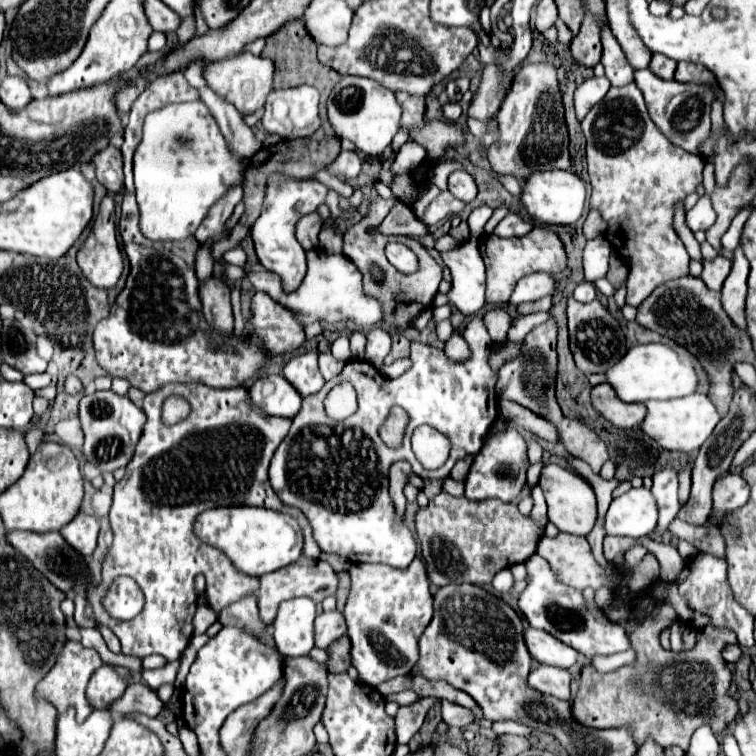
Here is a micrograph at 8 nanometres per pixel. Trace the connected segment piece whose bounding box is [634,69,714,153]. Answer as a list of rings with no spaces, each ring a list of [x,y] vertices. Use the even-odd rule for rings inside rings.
[[[640,69],[634,73],[634,81],[638,85],[638,89],[642,91],[644,99],[646,99],[646,107],[650,111],[650,117],[652,121],[660,127],[660,131],[678,147],[682,147],[684,151],[688,153],[696,153],[700,143],[708,137],[710,133],[710,103],[714,101],[714,93],[708,85],[694,85],[694,83],[678,83],[678,81],[664,81],[664,79],[658,79],[650,69]]]

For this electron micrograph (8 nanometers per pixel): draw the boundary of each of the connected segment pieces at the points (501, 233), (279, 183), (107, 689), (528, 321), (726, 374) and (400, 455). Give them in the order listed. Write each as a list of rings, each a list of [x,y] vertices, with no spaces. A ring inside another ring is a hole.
[[[508,213],[494,229],[494,233],[498,237],[522,237],[526,233],[532,231],[532,223],[530,221],[524,221],[518,213]]]
[[[272,173],[266,181],[266,193],[264,193],[264,207],[256,223],[250,227],[250,235],[254,241],[256,257],[260,265],[272,273],[276,273],[282,281],[284,291],[292,293],[298,289],[298,285],[304,279],[306,273],[306,259],[304,249],[296,247],[296,235],[294,227],[298,219],[308,213],[314,213],[318,205],[324,203],[326,197],[326,185],[314,181],[314,179],[292,179],[284,173]]]
[[[102,665],[86,687],[88,703],[92,703],[92,709],[108,709],[116,699],[120,699],[120,695],[124,695],[124,689],[124,679],[120,679],[110,665]]]
[[[550,311],[546,313],[530,313],[530,315],[519,315],[515,318],[508,331],[507,340],[518,342],[536,327],[542,325],[550,317]]]
[[[678,277],[654,289],[652,295],[638,305],[636,321],[642,327],[656,331],[686,347],[692,355],[698,357],[700,363],[708,363],[708,397],[712,399],[712,403],[716,403],[720,415],[724,415],[726,405],[728,401],[732,401],[734,395],[732,369],[736,363],[754,363],[754,351],[750,337],[740,335],[732,319],[728,319],[728,313],[720,303],[720,293],[708,289],[700,277]]]
[[[482,313],[474,315],[472,321],[466,325],[464,339],[472,349],[472,359],[468,359],[466,363],[452,363],[452,361],[444,359],[444,351],[434,349],[434,347],[424,345],[424,343],[412,343],[412,355],[410,355],[412,369],[408,369],[404,375],[387,379],[370,363],[348,361],[338,377],[326,381],[326,385],[318,393],[314,393],[302,401],[300,413],[292,419],[292,427],[290,427],[288,435],[284,437],[284,441],[280,443],[280,447],[276,449],[276,453],[272,457],[270,483],[272,483],[272,489],[276,491],[276,495],[280,497],[282,503],[298,507],[306,515],[306,519],[312,527],[314,541],[318,543],[318,547],[324,553],[342,555],[352,563],[386,563],[386,565],[400,567],[400,569],[408,567],[410,561],[416,557],[418,544],[415,535],[408,531],[406,525],[394,527],[394,503],[388,495],[388,467],[394,461],[406,460],[411,464],[415,474],[422,479],[444,479],[450,475],[458,459],[466,457],[468,453],[482,449],[484,437],[488,435],[492,423],[498,417],[498,396],[495,391],[496,371],[490,369],[490,365],[488,365],[488,355],[490,355],[488,347],[492,345],[492,339],[484,327]],[[342,381],[352,383],[352,387],[356,389],[358,411],[352,417],[338,423],[326,415],[324,397],[328,395],[328,391],[334,385],[338,385]],[[396,405],[406,409],[408,425],[404,431],[402,445],[392,449],[380,439],[378,431],[384,425],[384,421],[388,419],[390,409]],[[422,423],[438,429],[452,443],[452,449],[450,449],[446,463],[436,470],[424,469],[414,457],[412,447],[410,447],[412,431]]]

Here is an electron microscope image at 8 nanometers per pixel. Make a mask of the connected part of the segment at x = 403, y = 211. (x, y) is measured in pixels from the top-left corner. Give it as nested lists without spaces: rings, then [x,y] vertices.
[[[402,201],[388,213],[388,217],[378,225],[378,231],[384,235],[408,235],[408,237],[424,237],[428,235],[428,227],[418,221],[412,207]]]

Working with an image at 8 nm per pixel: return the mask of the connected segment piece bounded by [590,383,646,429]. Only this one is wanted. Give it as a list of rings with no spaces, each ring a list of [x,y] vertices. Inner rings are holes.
[[[600,383],[596,387],[592,387],[590,391],[590,401],[592,401],[592,407],[614,427],[618,429],[632,429],[632,427],[638,427],[640,421],[644,419],[646,415],[646,407],[636,403],[636,405],[630,405],[630,403],[624,403],[616,397],[614,389],[608,385],[608,383]]]

